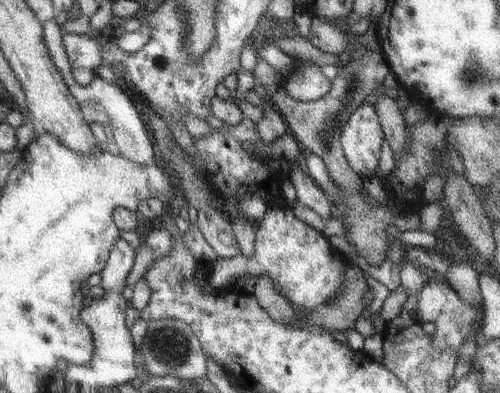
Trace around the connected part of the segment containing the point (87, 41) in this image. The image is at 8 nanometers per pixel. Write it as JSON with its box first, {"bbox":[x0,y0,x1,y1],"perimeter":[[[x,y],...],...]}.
{"bbox":[62,30,102,70],"perimeter":[[[62,30],[62,43],[68,55],[68,62],[74,67],[96,70],[102,64],[102,45],[98,38]]]}

